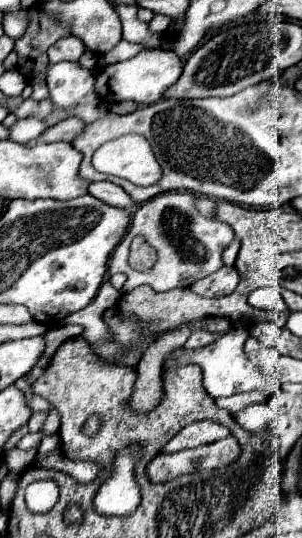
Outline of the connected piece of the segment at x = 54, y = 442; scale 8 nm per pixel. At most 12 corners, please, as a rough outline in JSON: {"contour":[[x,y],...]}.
{"contour":[[59,434],[43,436],[39,456],[59,450]]}

